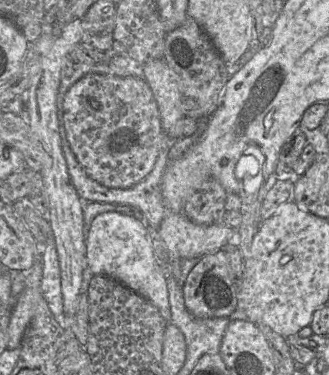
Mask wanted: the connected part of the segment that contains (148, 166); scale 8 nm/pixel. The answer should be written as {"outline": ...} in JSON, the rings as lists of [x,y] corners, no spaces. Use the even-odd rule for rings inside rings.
{"outline":[[[86,74],[66,92],[62,121],[79,164],[90,178],[103,186],[130,188],[153,169],[163,130],[158,105],[144,78]]]}

